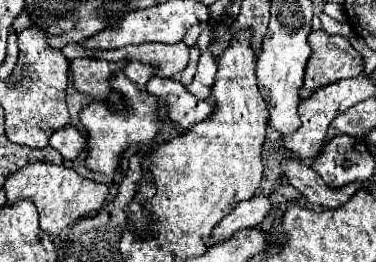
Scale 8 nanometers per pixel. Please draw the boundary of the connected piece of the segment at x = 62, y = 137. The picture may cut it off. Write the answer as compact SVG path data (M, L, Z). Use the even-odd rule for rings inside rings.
M67 124L67 126L53 132L49 144L57 152L61 152L61 156L65 160L75 160L79 156L79 152L83 150L83 146L85 146L85 136L73 124Z

